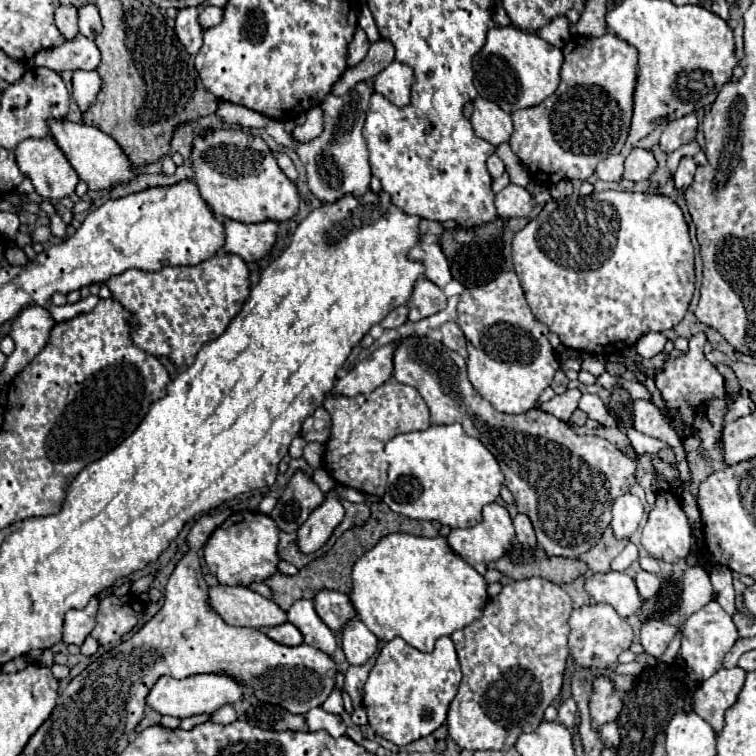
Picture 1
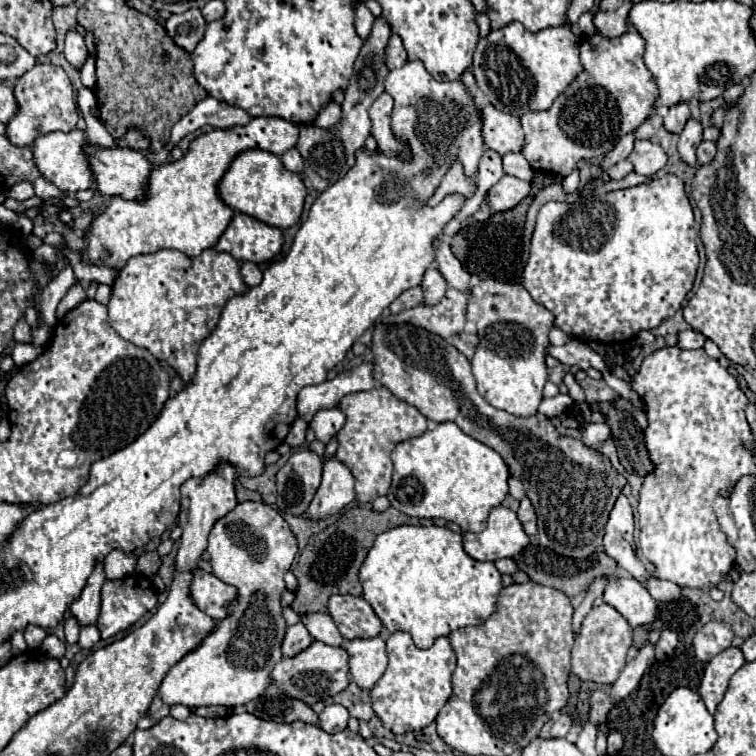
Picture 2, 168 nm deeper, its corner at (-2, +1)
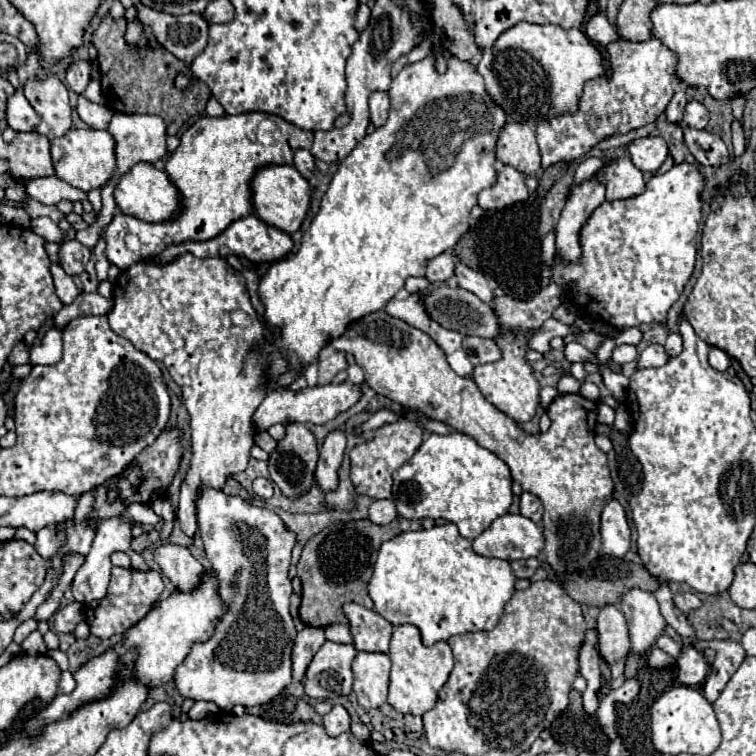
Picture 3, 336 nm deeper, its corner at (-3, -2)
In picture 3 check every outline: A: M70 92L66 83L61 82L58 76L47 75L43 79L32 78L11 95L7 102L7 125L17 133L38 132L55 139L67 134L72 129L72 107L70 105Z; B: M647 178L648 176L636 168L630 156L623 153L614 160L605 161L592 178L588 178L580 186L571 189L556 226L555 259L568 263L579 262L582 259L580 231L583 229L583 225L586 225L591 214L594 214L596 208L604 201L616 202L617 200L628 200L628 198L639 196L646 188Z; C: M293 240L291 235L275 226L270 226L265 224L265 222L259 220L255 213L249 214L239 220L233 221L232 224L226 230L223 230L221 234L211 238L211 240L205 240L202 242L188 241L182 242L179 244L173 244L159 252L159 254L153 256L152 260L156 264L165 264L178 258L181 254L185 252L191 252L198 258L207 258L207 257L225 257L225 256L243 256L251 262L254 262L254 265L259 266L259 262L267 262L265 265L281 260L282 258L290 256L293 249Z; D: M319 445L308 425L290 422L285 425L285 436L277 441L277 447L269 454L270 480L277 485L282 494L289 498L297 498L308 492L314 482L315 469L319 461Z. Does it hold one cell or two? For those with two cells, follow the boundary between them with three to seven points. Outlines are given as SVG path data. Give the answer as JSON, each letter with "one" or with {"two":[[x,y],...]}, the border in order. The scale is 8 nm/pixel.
{"A":{"two":[[23,89],[23,95],[26,100],[38,113],[39,123],[34,128],[35,130]]},"B":{"two":[[594,175],[605,190],[605,200]]},"C":"one","D":"one"}

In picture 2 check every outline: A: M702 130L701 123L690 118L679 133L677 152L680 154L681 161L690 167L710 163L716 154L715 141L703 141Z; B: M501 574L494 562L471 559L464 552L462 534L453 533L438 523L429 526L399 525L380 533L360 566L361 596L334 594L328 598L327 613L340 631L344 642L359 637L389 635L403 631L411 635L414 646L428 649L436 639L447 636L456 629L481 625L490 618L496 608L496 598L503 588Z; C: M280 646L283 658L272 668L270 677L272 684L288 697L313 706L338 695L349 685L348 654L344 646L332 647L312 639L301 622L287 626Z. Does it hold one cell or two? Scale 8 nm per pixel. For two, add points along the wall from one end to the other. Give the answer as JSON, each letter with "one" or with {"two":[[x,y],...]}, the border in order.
{"A":{"two":[[702,140],[695,150],[698,165]]},"B":{"two":[[360,596],[373,610],[381,622],[384,632]]},"C":{"two":[[315,640],[296,654],[283,657]]}}

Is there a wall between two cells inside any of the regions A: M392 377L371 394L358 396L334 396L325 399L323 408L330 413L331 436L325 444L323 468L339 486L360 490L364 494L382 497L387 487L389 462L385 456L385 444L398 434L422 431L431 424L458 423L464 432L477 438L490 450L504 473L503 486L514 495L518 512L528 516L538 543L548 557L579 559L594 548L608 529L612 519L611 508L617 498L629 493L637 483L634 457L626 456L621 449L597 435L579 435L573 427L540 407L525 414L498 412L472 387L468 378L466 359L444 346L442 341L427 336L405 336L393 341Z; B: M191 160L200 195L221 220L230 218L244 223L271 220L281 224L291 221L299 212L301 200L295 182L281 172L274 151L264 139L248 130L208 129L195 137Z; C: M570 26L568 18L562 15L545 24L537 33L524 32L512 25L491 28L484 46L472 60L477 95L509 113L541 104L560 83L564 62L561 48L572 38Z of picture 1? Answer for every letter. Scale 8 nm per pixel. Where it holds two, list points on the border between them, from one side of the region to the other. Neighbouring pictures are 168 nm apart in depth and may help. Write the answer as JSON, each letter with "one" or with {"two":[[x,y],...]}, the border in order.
{"A":{"two":[[392,378],[410,385],[419,394],[428,408],[429,421],[431,423]]},"B":"one","C":{"two":[[536,34],[548,41],[560,48]]}}

